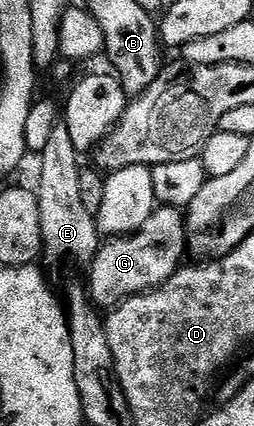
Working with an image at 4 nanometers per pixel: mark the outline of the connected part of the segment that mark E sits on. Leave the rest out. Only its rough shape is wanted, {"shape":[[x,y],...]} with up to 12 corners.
{"shape":[[66,121],[41,152],[43,254],[89,264],[96,215],[81,201],[81,154]]}

